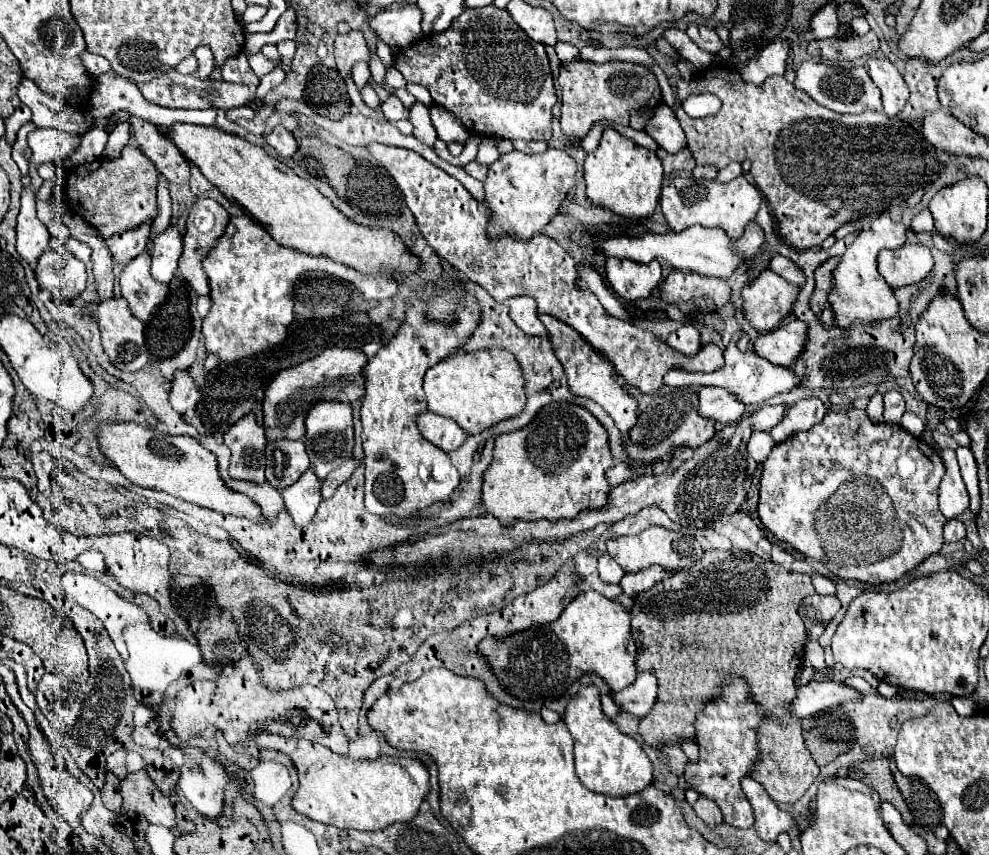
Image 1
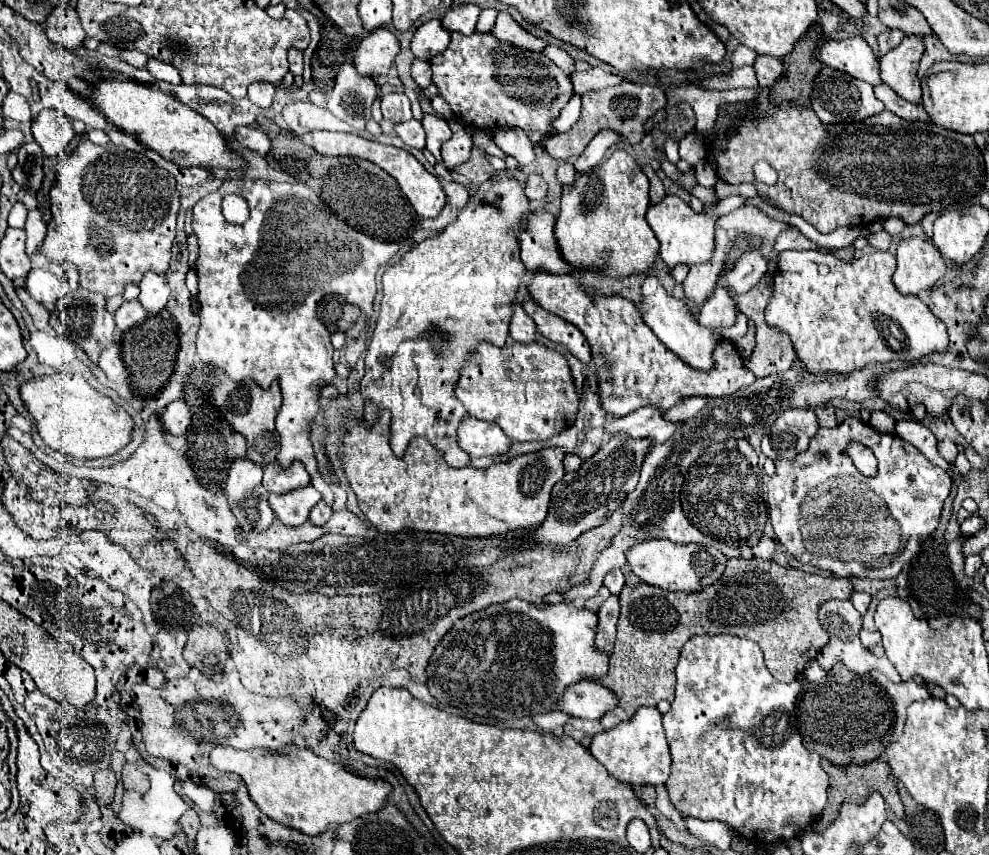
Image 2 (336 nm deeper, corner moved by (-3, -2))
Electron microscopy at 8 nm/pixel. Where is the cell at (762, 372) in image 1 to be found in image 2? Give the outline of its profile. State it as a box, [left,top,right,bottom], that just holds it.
[666,396,710,420]

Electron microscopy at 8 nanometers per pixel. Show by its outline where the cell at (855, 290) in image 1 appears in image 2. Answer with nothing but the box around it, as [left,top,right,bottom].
[766,250,948,372]

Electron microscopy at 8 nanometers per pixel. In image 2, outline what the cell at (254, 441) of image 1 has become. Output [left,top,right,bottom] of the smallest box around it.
[226,458,274,530]

